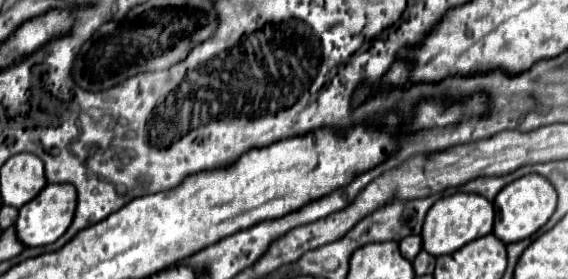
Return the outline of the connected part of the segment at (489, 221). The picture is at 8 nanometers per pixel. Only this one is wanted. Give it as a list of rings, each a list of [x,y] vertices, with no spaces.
[[[454,193],[454,195],[442,197],[426,213],[424,227],[422,227],[424,251],[428,251],[434,257],[448,255],[452,251],[458,251],[466,243],[470,243],[482,235],[492,233],[492,225],[494,225],[494,207],[482,195],[478,195],[478,193]]]

